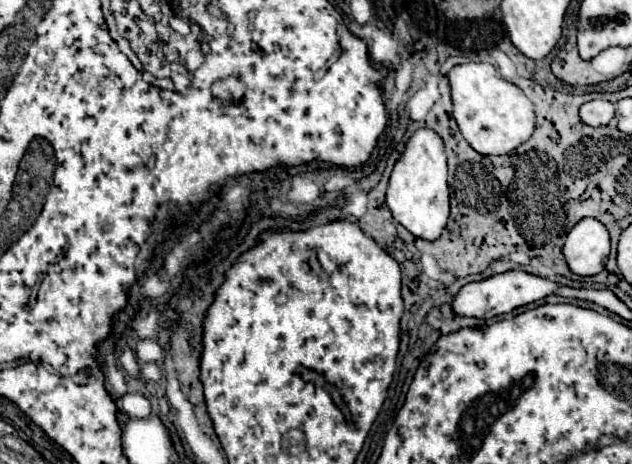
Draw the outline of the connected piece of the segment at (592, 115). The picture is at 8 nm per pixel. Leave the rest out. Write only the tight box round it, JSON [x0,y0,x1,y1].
[580,101,614,127]

